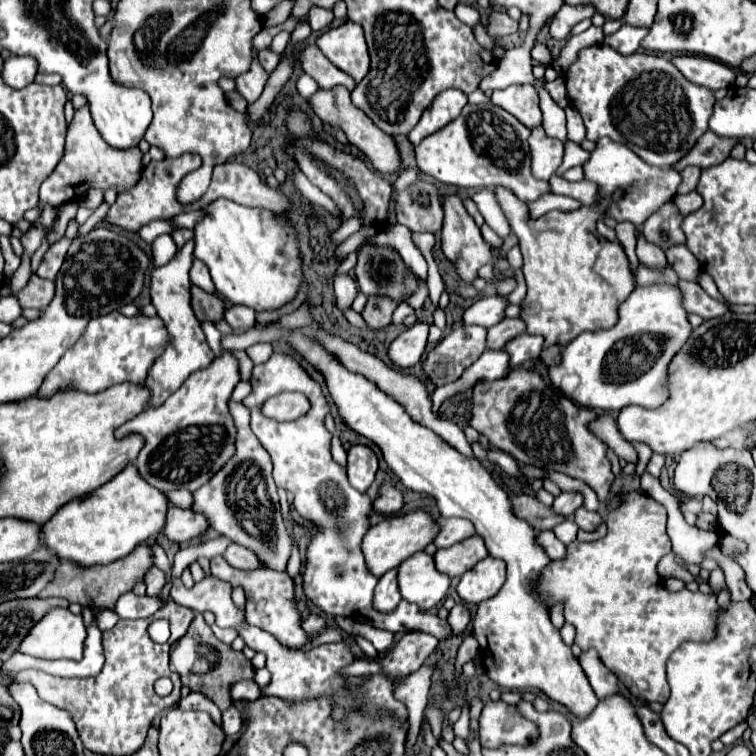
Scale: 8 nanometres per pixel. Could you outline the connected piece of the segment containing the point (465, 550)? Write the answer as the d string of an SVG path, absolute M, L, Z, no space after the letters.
M474 534L464 542L454 544L452 548L438 550L434 554L434 560L444 574L448 574L450 578L458 578L464 572L472 570L486 556L488 556L488 550L484 546L484 540L478 534Z

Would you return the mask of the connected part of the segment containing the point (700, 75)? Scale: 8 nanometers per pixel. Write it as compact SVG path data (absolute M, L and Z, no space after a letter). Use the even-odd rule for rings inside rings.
M676 56L672 64L692 82L704 86L708 90L730 88L736 82L736 74L732 68L722 62L704 58L704 56Z

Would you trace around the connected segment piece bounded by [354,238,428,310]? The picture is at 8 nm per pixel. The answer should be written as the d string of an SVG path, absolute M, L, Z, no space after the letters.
M366 238L360 248L358 248L358 262L354 266L354 276L356 276L356 284L358 290L364 292L366 296L376 294L376 296L386 296L386 298L396 298L396 302L408 302L414 310L420 310L422 304L428 300L428 286L422 278L418 278L418 290L414 290L412 294L404 294L404 274L406 274L408 266L402 260L402 256L398 254L396 248L392 246L376 246L370 238Z

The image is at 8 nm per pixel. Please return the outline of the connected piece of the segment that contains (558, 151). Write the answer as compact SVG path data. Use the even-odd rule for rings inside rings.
M542 126L532 128L528 142L530 142L530 156L532 156L532 174L538 180L550 180L550 176L562 164L564 144L556 138L548 138Z

